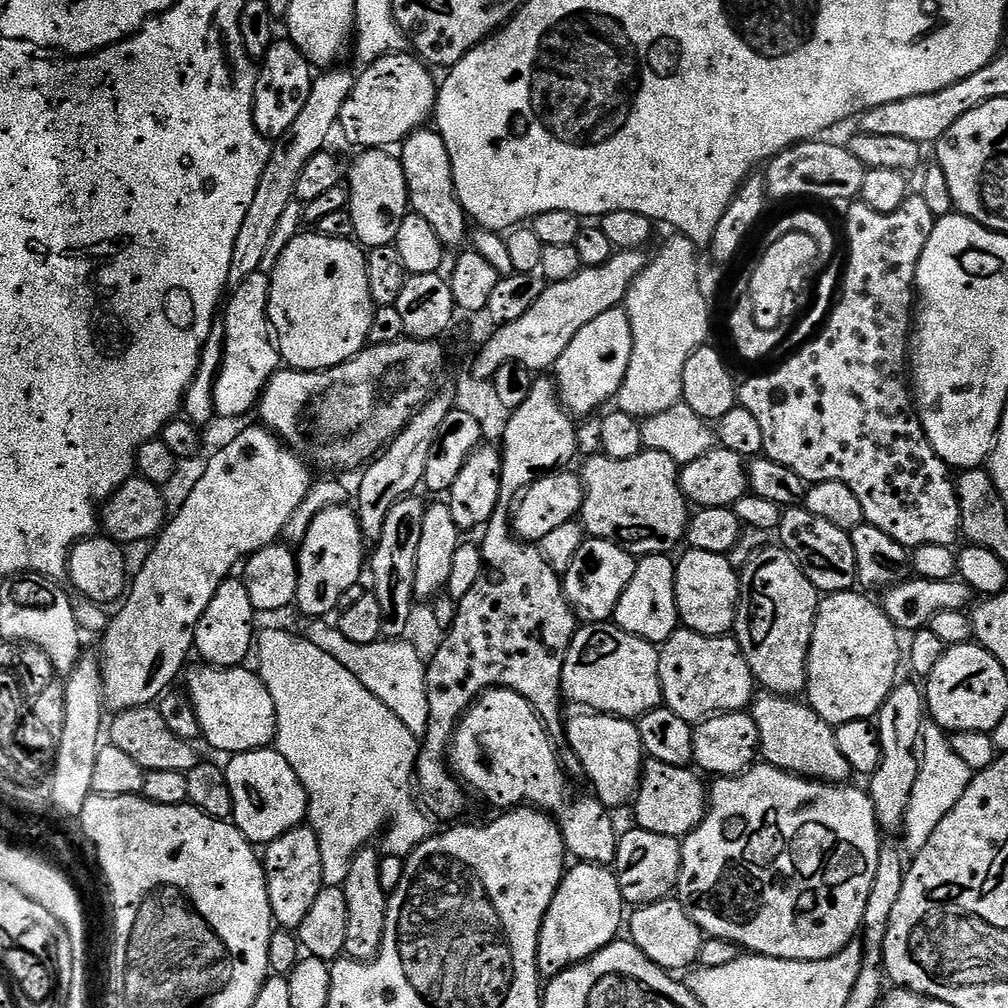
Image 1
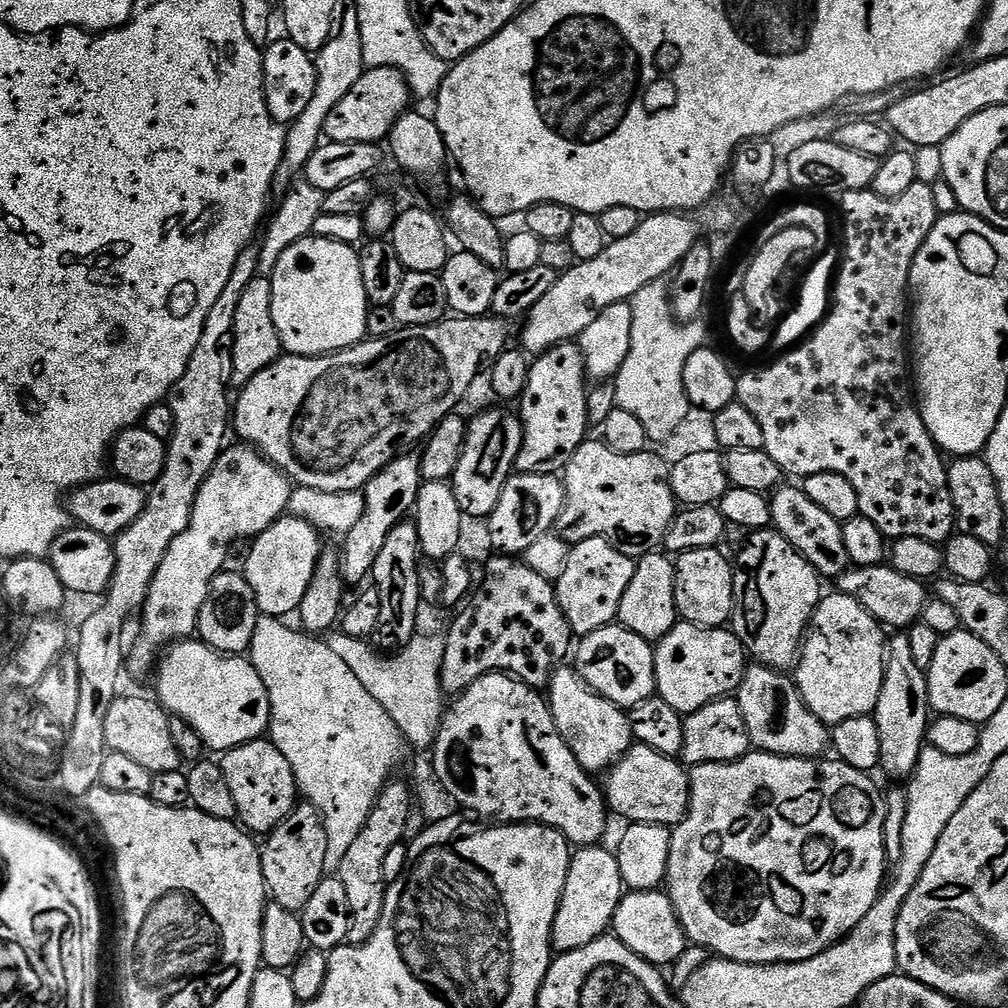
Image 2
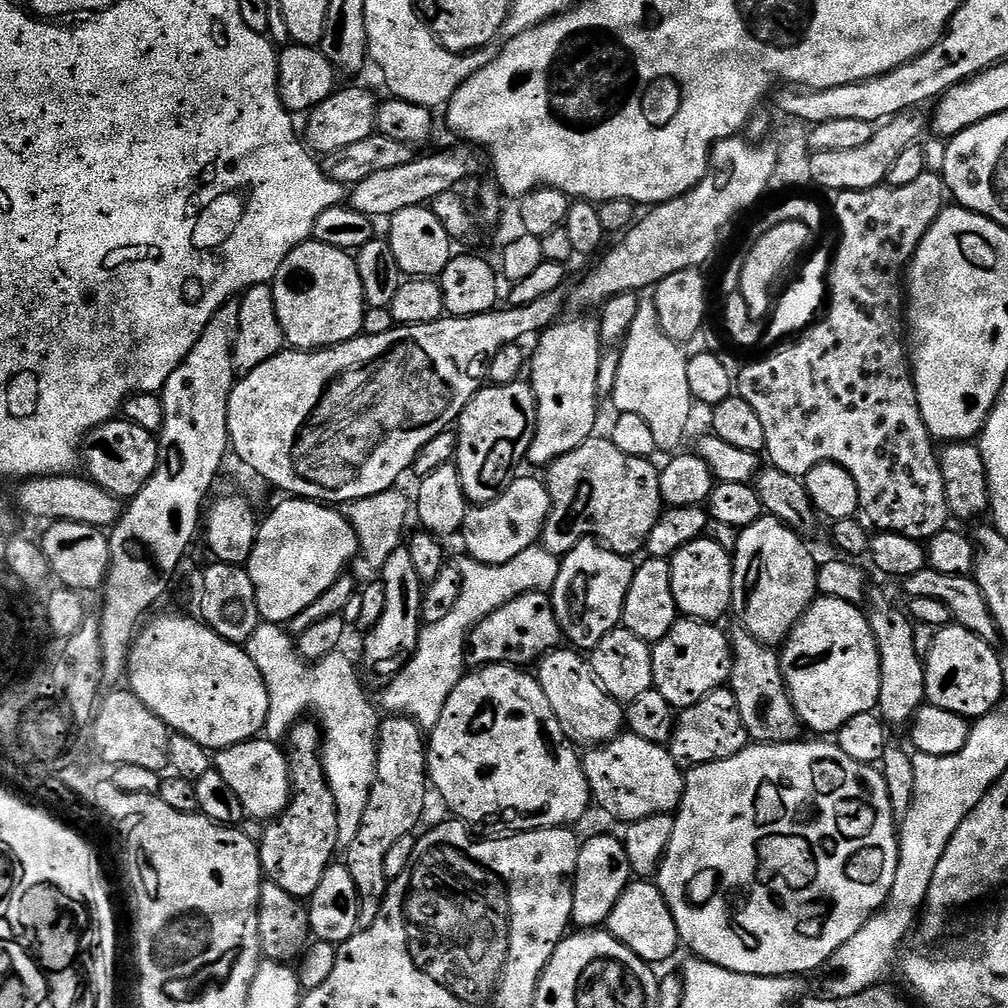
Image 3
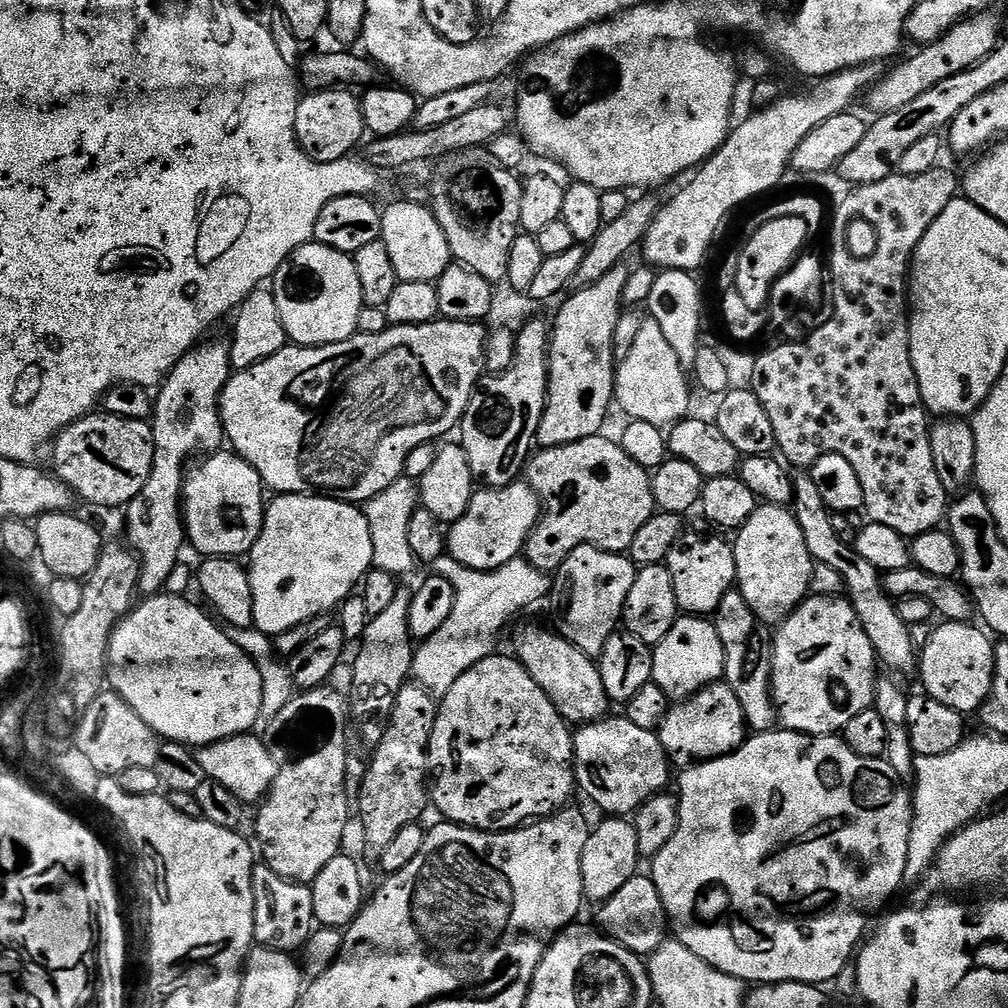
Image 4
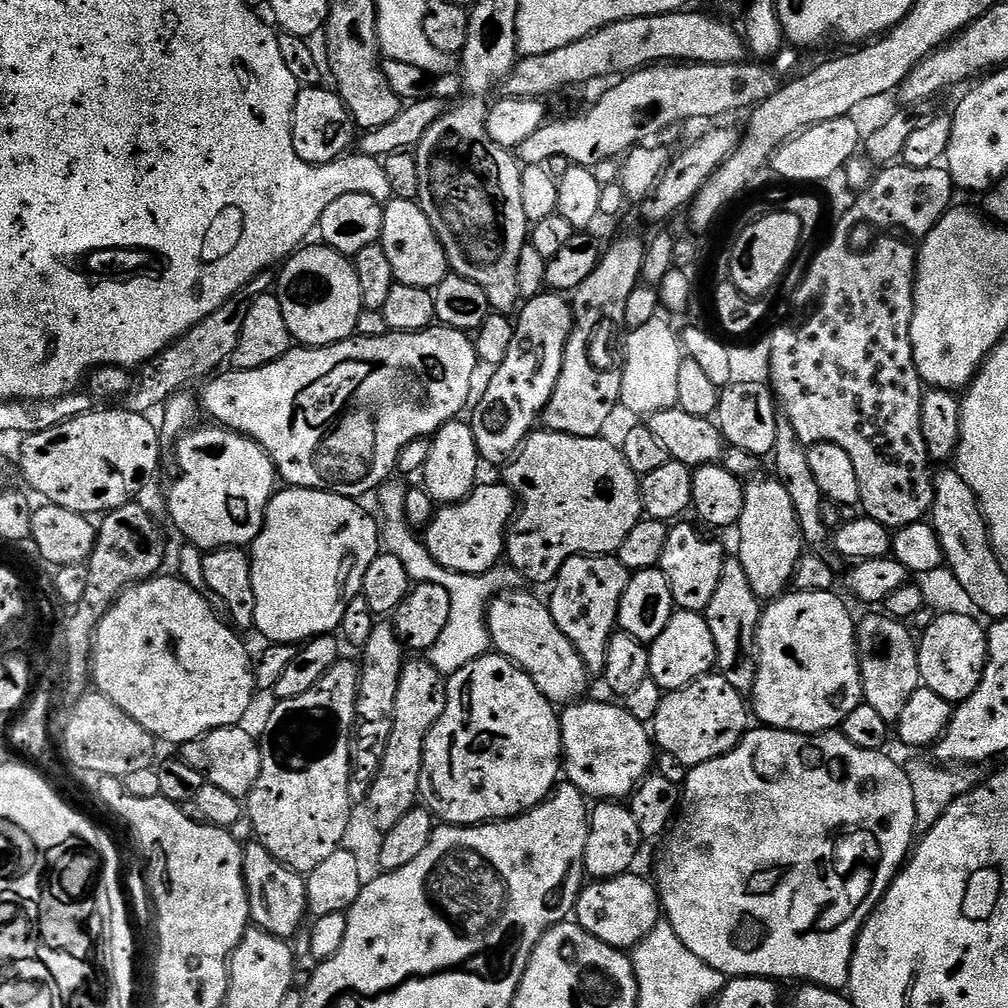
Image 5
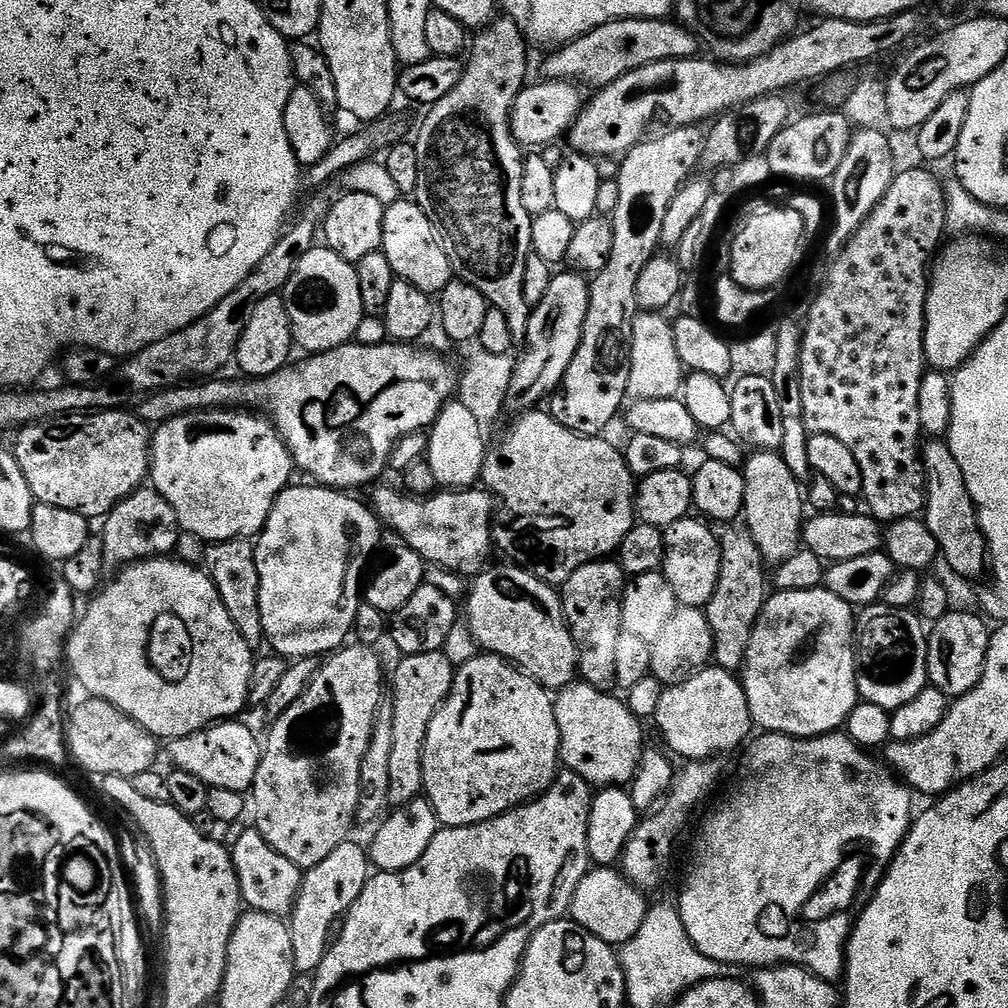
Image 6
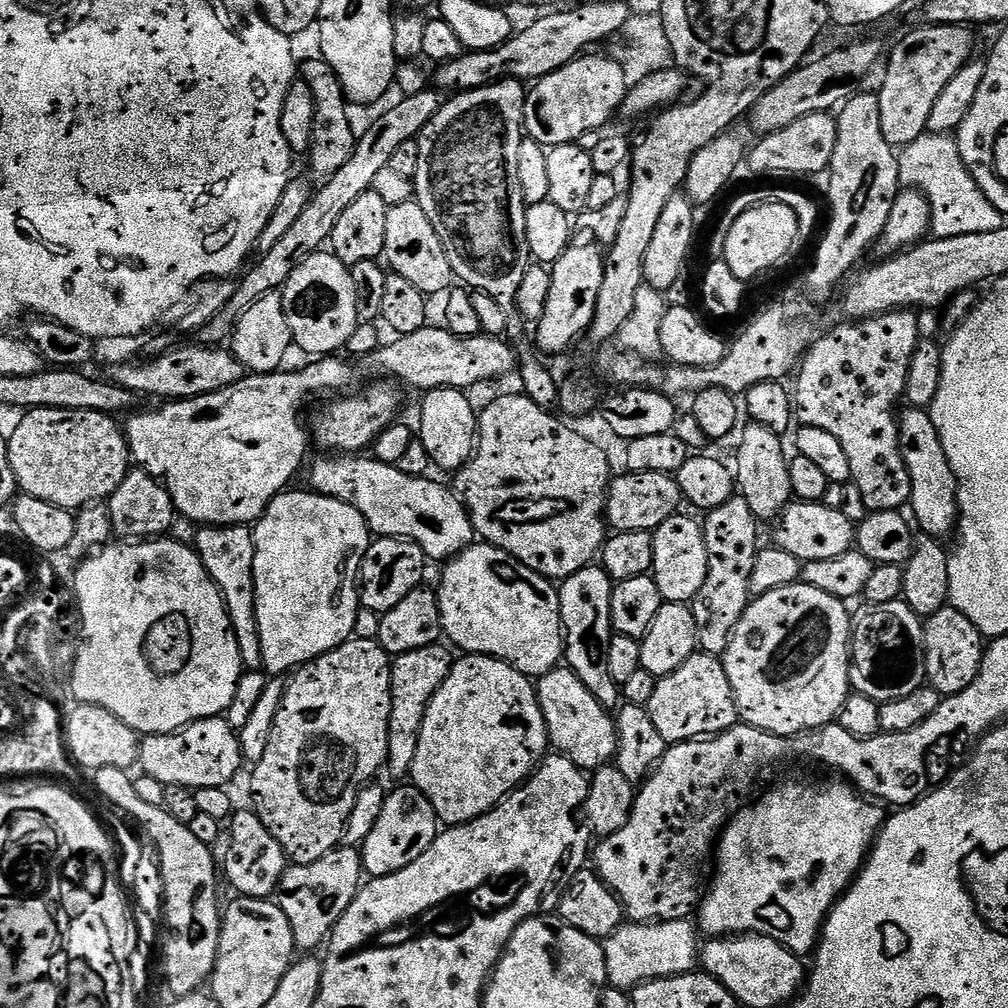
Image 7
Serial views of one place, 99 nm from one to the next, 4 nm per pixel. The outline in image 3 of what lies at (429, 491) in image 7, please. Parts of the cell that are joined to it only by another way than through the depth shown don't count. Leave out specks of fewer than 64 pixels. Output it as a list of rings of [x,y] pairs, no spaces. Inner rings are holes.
[[[517,475],[512,485],[497,500],[473,507],[469,511],[462,529],[463,551],[483,564],[502,565],[510,562],[510,558],[522,554],[522,550],[543,537],[544,523],[550,514],[551,505],[548,485],[543,479]]]

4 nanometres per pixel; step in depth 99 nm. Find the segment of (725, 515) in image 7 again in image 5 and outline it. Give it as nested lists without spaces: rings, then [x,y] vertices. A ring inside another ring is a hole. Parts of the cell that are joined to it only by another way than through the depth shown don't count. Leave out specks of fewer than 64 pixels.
[[[738,558],[725,559],[718,590],[714,590],[714,598],[710,598],[710,606],[702,615],[710,626],[710,634],[714,634],[718,675],[742,694],[751,693],[758,674],[756,632],[760,629],[761,611],[762,601],[754,594],[750,578],[746,578],[746,566]]]

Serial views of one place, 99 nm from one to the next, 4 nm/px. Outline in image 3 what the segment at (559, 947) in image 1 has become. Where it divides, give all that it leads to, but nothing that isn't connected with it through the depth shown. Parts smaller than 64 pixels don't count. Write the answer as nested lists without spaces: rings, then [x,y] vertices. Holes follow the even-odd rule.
[[[619,835],[592,836],[589,840],[585,839],[578,854],[576,879],[572,881],[574,894],[572,924],[580,930],[596,930],[607,925],[608,916],[614,910],[618,898],[633,880],[634,873],[630,866],[630,858]]]

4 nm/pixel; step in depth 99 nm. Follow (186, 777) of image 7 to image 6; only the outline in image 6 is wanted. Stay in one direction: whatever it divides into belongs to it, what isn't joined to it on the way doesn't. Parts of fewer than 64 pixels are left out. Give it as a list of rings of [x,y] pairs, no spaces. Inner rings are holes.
[[[233,718],[217,722],[201,732],[173,740],[167,748],[173,769],[192,774],[209,788],[234,790],[244,794],[251,789],[254,778],[258,774],[262,744],[257,733],[246,730],[243,722]]]

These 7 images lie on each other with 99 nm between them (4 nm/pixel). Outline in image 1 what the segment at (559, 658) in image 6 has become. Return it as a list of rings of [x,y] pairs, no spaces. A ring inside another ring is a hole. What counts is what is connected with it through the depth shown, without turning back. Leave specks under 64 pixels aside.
[[[580,710],[577,713],[577,716],[569,715],[566,720],[568,747],[578,754],[584,767],[584,776],[592,783],[591,791],[609,810],[617,810],[623,804],[631,805],[636,791],[640,789],[640,774],[646,763],[646,753],[636,724],[622,716],[591,710]]]

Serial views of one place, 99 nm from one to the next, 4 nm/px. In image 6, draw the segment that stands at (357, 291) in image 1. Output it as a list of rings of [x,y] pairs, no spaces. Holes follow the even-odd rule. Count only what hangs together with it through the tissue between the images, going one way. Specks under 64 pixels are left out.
[[[314,246],[294,266],[294,274],[290,274],[290,282],[286,282],[282,293],[286,314],[290,314],[292,338],[297,345],[305,348],[305,353],[315,354],[329,352],[349,343],[358,330],[358,322],[362,322],[365,310],[362,306],[362,290],[358,290],[358,274],[356,265],[334,254],[326,246]]]

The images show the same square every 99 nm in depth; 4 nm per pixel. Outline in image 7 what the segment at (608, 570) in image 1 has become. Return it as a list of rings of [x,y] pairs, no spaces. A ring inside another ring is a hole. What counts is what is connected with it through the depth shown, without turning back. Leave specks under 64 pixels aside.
[[[589,566],[566,578],[558,588],[567,667],[584,683],[586,690],[590,690],[590,694],[594,694],[594,698],[598,698],[598,702],[609,710],[615,709],[622,700],[621,685],[610,678],[608,661],[610,642],[614,635],[610,614],[613,587],[614,581],[603,566]]]

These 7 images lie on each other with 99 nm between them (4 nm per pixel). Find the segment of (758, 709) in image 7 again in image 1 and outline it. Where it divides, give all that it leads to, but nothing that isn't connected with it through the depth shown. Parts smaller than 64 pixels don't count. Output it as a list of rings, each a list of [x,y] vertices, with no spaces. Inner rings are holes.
[[[860,590],[834,592],[821,599],[820,609],[816,612],[812,645],[808,651],[806,700],[826,723],[833,726],[855,720],[872,720],[898,683],[901,633],[892,625],[883,607],[868,596],[871,595]]]

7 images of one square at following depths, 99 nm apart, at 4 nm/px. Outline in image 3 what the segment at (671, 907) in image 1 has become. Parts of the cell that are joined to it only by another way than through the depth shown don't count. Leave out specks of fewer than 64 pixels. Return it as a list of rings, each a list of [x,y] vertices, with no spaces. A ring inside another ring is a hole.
[[[644,878],[637,879],[629,884],[628,889],[620,895],[614,910],[608,916],[606,928],[615,940],[623,942],[638,959],[643,960],[649,966],[657,966],[656,964],[662,963],[663,960],[670,959],[675,954],[676,947],[681,947],[682,944],[680,931],[674,922],[674,914],[666,902],[666,898],[655,883],[649,882]]]

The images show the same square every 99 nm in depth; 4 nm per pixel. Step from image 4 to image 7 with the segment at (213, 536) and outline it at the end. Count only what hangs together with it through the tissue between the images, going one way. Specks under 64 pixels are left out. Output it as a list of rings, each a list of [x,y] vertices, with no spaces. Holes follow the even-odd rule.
[[[316,358],[297,372],[277,370],[245,374],[234,386],[226,386],[205,396],[191,396],[189,400],[165,403],[165,408],[140,412],[127,417],[128,450],[143,471],[159,480],[170,494],[177,513],[192,519],[198,526],[217,524],[255,525],[270,506],[270,502],[289,487],[296,471],[304,464],[304,455],[310,445],[309,429],[304,429],[300,417],[302,404],[311,396],[324,391],[344,394],[356,380],[356,372],[340,358]]]

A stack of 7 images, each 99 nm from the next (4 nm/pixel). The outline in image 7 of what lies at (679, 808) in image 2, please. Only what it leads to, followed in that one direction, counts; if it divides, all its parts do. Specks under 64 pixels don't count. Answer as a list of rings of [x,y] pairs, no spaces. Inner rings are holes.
[[[561,666],[539,677],[536,697],[548,727],[549,745],[559,755],[570,758],[580,768],[603,768],[616,754],[616,721],[613,713],[604,708],[590,690],[567,666]]]

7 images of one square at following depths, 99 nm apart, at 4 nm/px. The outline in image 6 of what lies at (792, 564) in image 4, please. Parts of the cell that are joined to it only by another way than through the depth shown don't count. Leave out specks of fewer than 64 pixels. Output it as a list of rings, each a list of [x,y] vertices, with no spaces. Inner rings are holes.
[[[776,450],[753,451],[745,459],[742,471],[744,473],[743,527],[751,534],[764,564],[775,566],[786,558],[790,558],[790,554],[794,554],[802,547],[802,529],[806,523],[806,515],[804,516],[804,512],[806,513],[806,500],[802,495],[801,481],[793,475],[786,466],[784,457]]]

